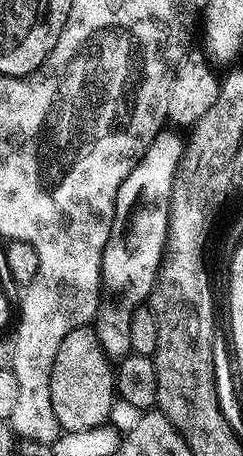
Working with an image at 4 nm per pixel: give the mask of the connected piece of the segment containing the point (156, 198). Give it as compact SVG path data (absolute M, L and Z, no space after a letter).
M166 127L151 139L151 147L143 155L143 159L123 179L123 187L119 187L119 195L115 199L115 215L111 235L107 239L107 247L103 251L101 260L101 288L103 300L101 308L97 310L95 328L103 351L111 359L128 357L133 353L131 347L131 317L135 311L142 308L153 294L153 284L157 281L157 273L161 269L161 259L165 256L165 244L169 238L169 204L171 191L177 178L177 165L185 155L186 138L181 138L178 130Z

